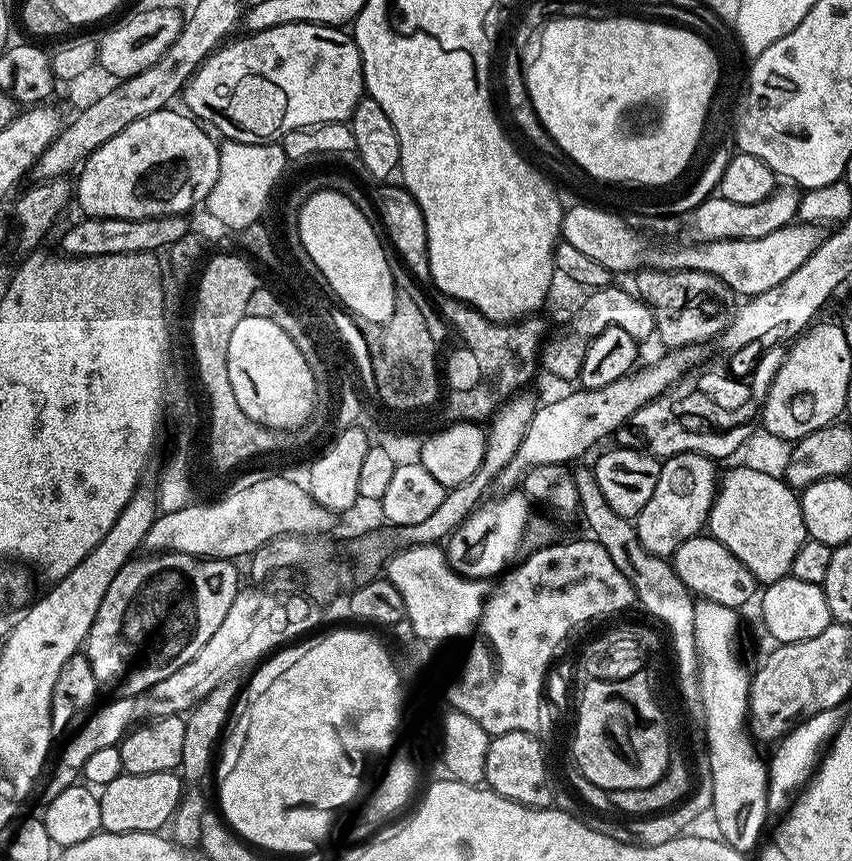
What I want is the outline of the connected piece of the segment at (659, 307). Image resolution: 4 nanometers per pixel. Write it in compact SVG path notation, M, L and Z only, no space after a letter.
M643 268L633 279L638 298L654 313L657 339L660 338L663 347L670 350L713 341L728 328L738 307L738 298L732 288L704 271Z

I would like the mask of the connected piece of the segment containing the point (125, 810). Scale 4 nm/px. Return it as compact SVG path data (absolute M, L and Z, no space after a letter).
M175 771L158 774L125 774L103 785L99 793L101 829L105 832L160 832L176 815L182 799L182 780Z

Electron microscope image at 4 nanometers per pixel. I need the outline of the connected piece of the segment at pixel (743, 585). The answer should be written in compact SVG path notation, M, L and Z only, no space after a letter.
M710 534L691 536L682 541L672 553L670 563L678 578L696 598L740 610L743 604L751 602L752 595L753 600L757 595L758 582L754 574L750 574L743 562L734 558L734 554L730 554L730 550L726 550L726 546L722 546L722 542L718 542Z

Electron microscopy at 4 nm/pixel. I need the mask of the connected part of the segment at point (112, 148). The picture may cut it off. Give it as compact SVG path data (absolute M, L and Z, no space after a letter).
M171 107L158 110L154 114L146 114L146 118L138 118L134 122L130 122L130 126L126 126L118 134L114 134L114 138L110 138L102 146L98 146L98 150L94 150L88 159L84 161L79 169L78 177L80 181L74 184L74 200L80 203L81 213L84 216L105 216L106 218L126 218L133 222L138 220L151 220L154 216L178 216L181 214L191 213L191 208L195 206L196 199L206 198L210 194L210 190L214 190L214 182L218 182L218 170L220 169L220 150L217 141L212 141L206 133L205 129L191 115L185 114L183 111L172 112Z

